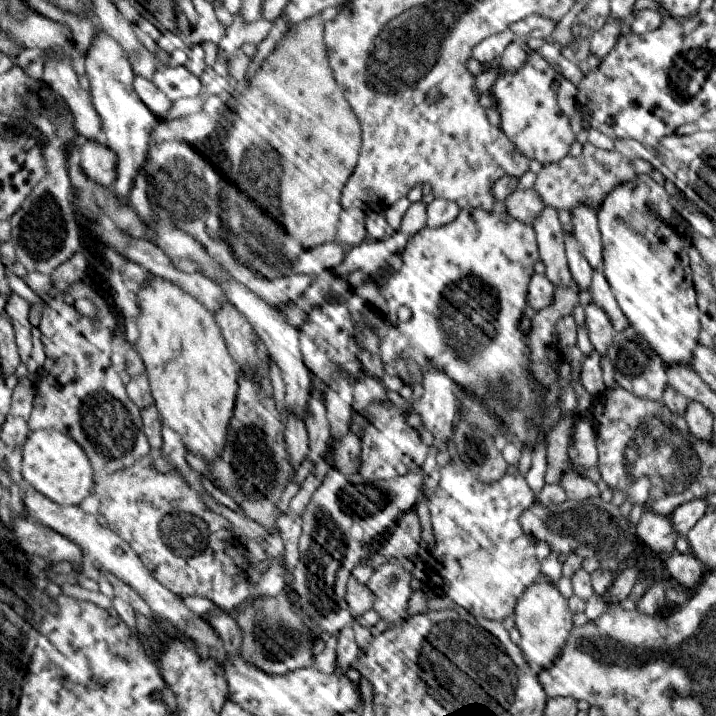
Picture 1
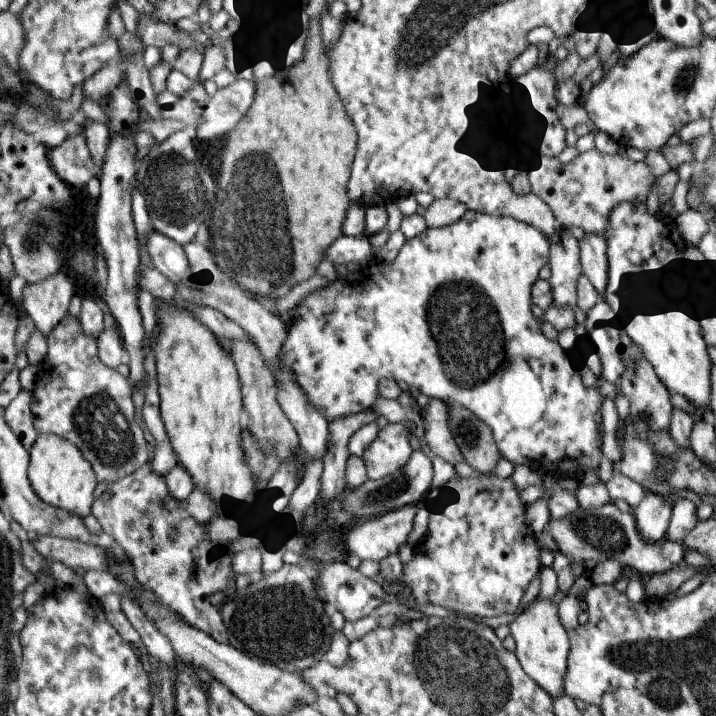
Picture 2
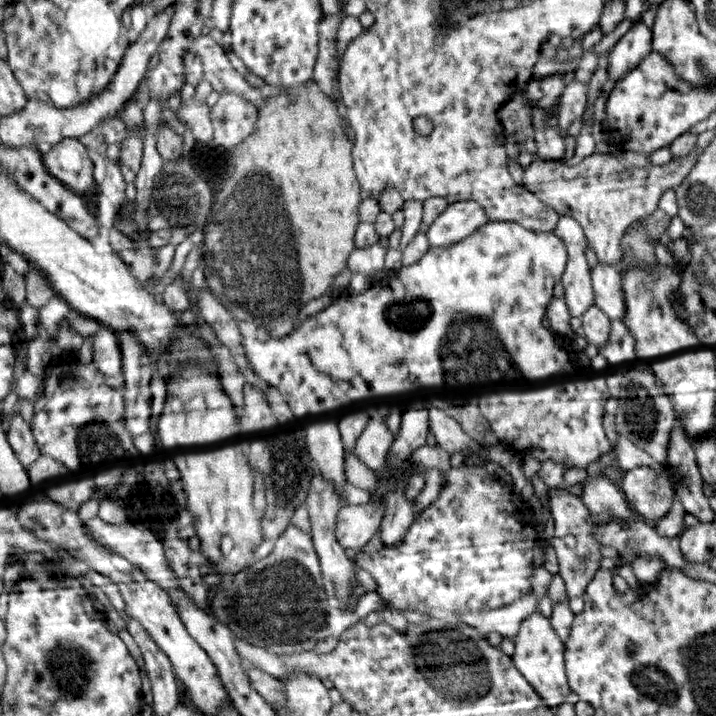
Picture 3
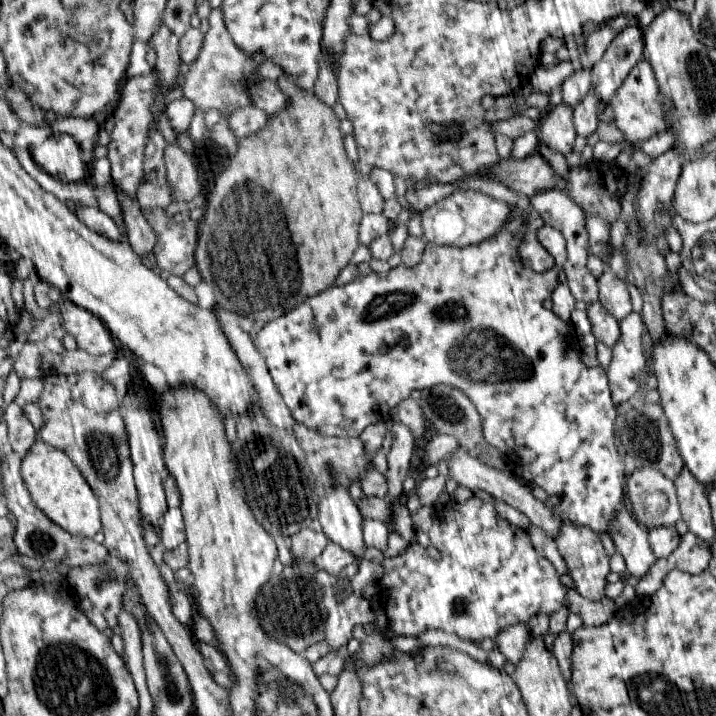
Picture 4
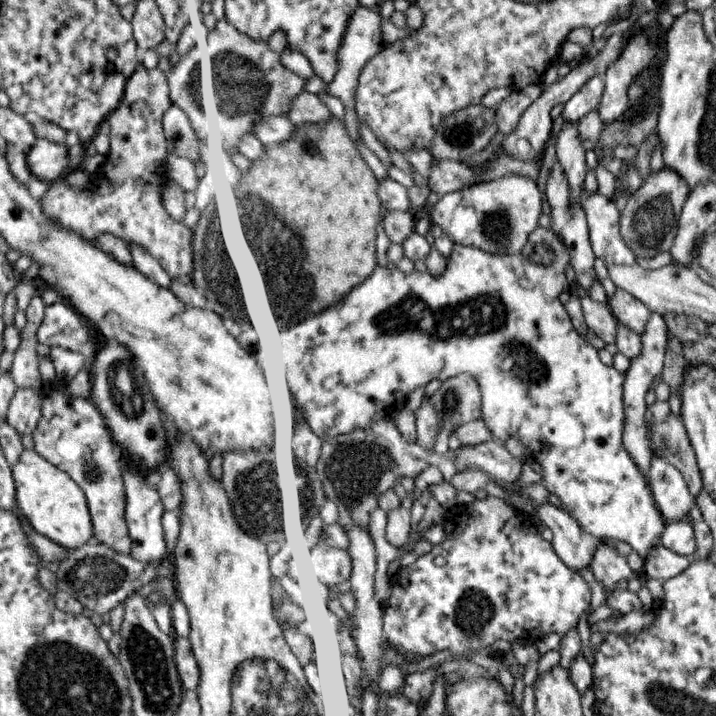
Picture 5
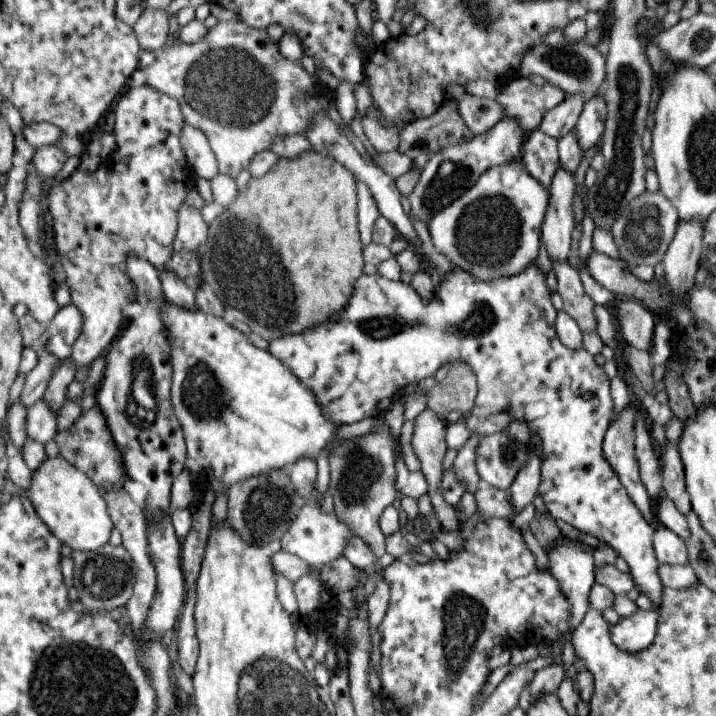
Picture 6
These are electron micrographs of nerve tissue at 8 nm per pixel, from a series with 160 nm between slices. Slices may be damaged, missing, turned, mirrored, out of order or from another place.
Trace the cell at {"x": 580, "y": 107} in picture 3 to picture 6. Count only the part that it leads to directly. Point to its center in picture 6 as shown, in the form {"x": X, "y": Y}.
{"x": 556, "y": 237}

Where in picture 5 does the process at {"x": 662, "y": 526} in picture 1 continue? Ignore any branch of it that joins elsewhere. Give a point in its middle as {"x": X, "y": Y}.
{"x": 668, "y": 490}

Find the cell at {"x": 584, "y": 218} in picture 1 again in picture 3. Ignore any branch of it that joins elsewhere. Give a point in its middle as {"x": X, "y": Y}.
{"x": 608, "y": 294}

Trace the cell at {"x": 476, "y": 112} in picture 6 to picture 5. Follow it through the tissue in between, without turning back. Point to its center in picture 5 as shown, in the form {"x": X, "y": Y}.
{"x": 509, "y": 112}

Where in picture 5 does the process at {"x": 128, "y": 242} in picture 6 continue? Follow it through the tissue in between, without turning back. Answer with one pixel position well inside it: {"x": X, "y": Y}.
{"x": 125, "y": 199}

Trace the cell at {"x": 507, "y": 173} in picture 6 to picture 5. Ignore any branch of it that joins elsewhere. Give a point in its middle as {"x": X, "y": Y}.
{"x": 497, "y": 218}

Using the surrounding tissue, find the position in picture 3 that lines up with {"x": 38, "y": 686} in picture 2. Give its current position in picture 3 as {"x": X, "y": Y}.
{"x": 35, "y": 673}

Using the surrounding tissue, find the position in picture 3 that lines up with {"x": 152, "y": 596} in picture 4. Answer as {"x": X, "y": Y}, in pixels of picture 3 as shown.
{"x": 149, "y": 581}

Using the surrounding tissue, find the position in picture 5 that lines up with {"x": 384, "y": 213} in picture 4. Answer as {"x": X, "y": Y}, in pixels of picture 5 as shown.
{"x": 403, "y": 209}

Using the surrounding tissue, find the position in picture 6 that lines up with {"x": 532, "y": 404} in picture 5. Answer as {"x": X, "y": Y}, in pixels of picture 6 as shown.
{"x": 522, "y": 406}

